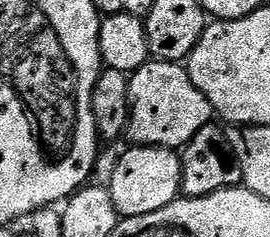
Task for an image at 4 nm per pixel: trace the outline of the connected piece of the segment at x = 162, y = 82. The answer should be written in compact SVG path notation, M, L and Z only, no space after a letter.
M149 59L147 64L131 73L130 106L132 117L128 123L127 139L136 146L158 146L159 148L183 149L184 145L202 130L202 126L213 123L214 113L206 94L194 86L187 67L174 60Z

